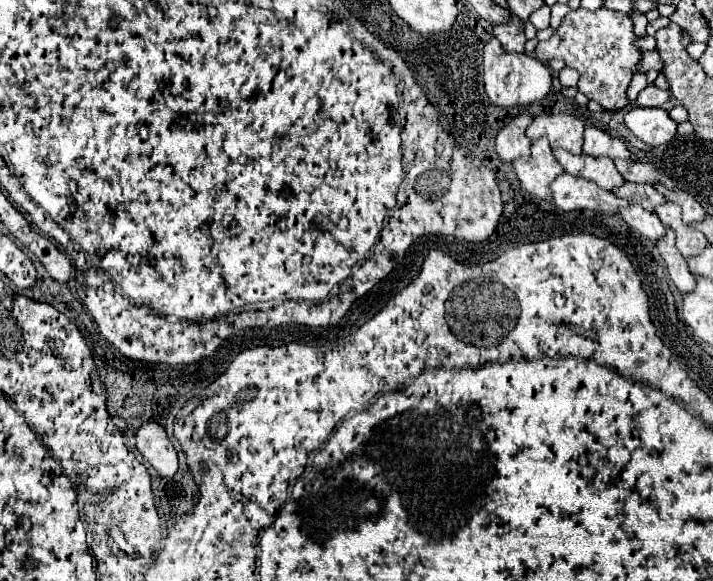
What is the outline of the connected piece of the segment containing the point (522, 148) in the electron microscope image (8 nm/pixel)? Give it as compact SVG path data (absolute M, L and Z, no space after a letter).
M530 114L516 116L508 126L504 126L496 136L496 152L502 162L512 164L518 158L528 160L530 156L530 140L526 138L526 128L532 124Z

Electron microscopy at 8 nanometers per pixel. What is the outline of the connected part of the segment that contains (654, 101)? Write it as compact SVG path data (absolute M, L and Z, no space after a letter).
M648 84L640 94L638 94L638 106L664 106L668 102L668 92L656 88L654 84Z

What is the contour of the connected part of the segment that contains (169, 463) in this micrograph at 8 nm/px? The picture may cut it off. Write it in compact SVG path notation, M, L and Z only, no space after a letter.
M156 422L144 424L136 434L136 448L146 462L162 478L172 478L178 472L178 454L170 444L164 428Z

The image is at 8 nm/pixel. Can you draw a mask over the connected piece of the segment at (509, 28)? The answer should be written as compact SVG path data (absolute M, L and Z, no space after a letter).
M518 16L506 24L495 25L493 34L500 40L504 52L524 52L526 37L523 21Z

